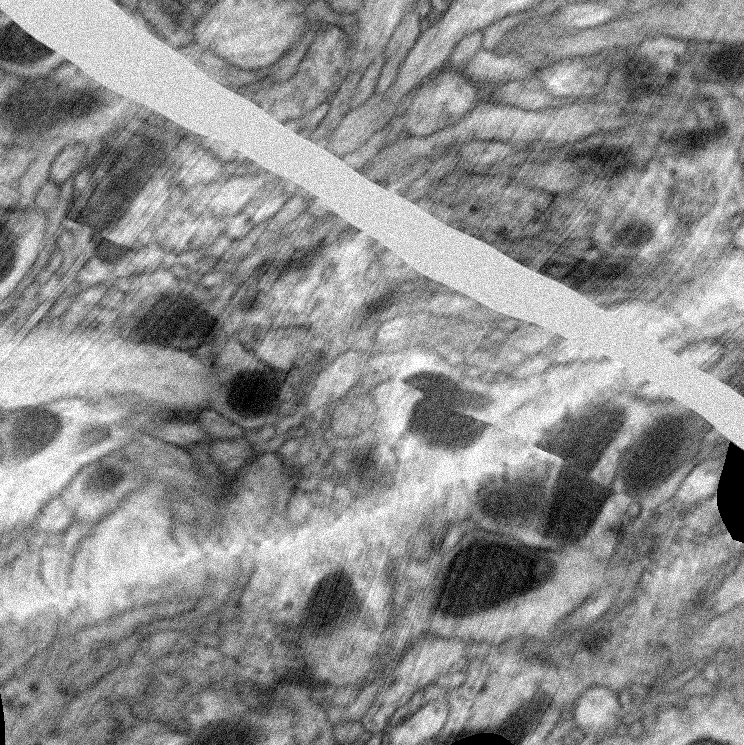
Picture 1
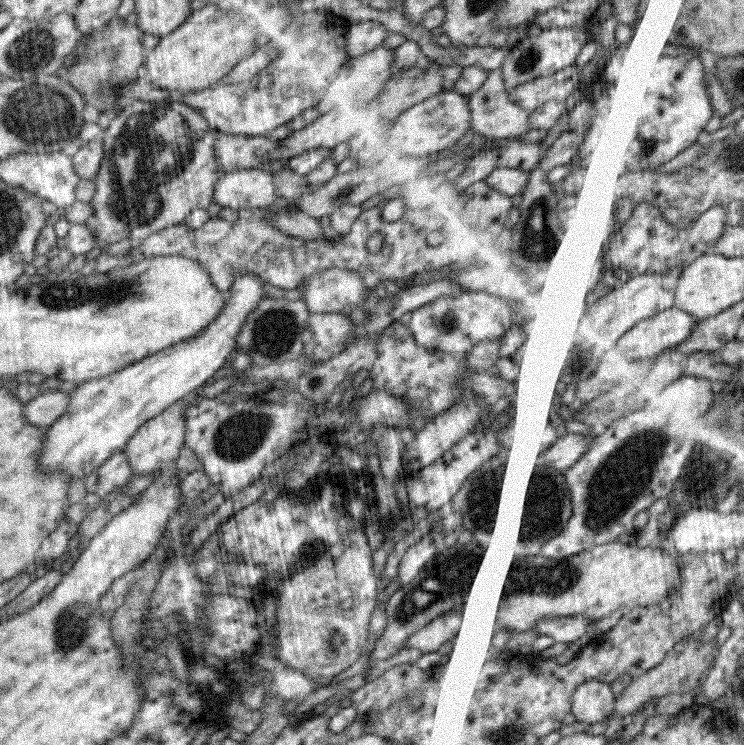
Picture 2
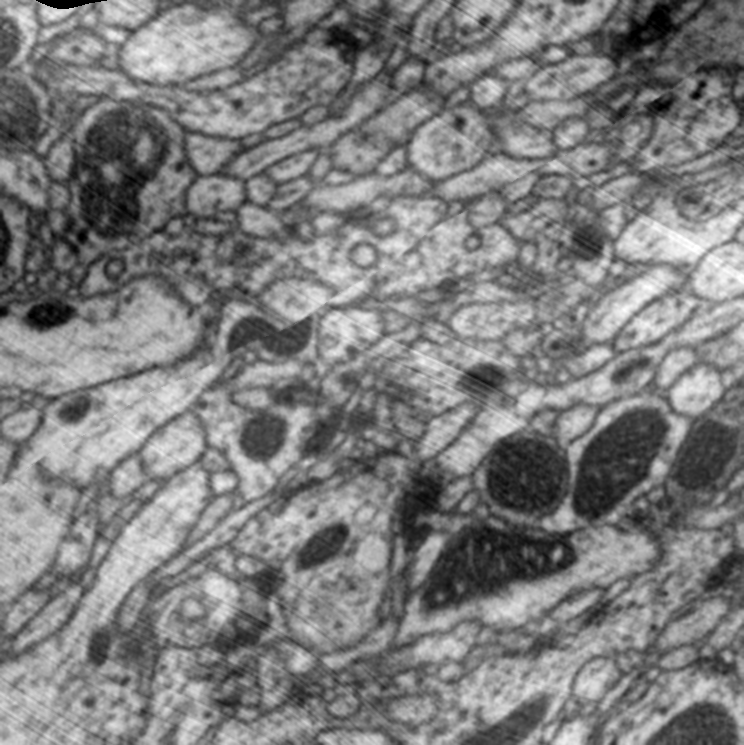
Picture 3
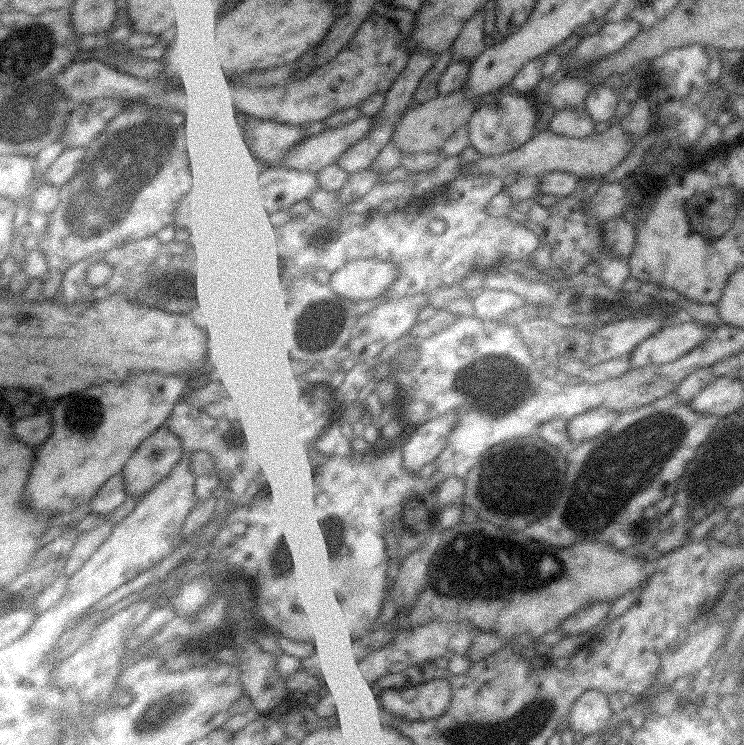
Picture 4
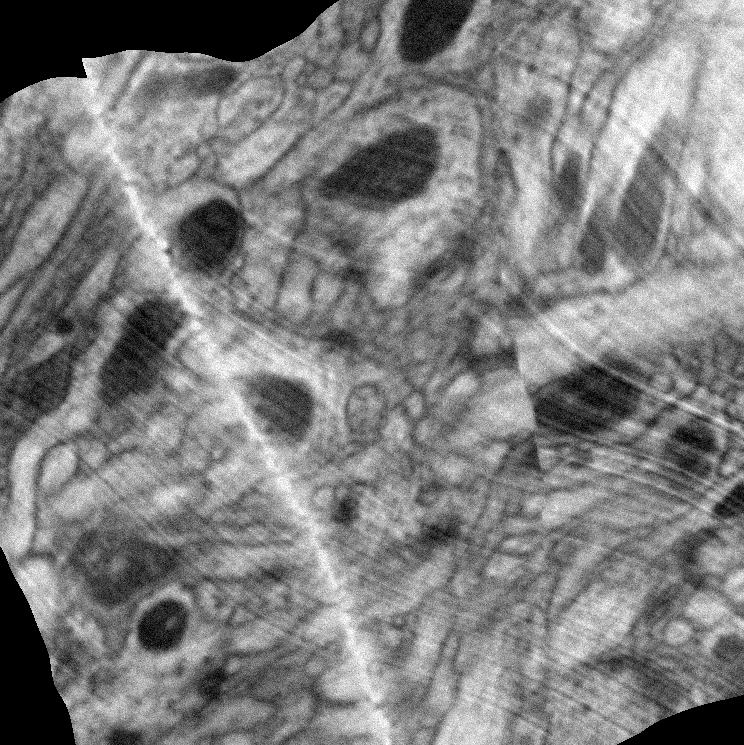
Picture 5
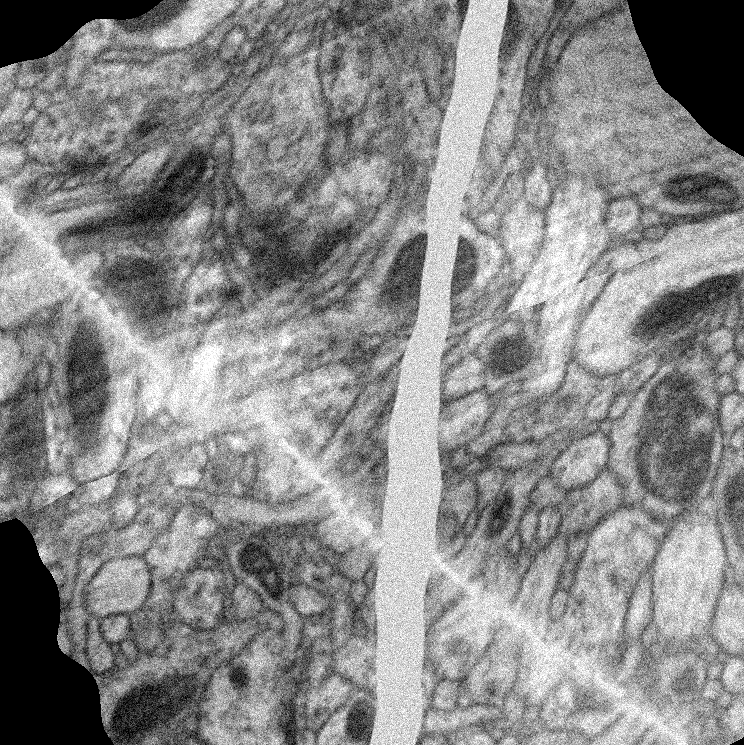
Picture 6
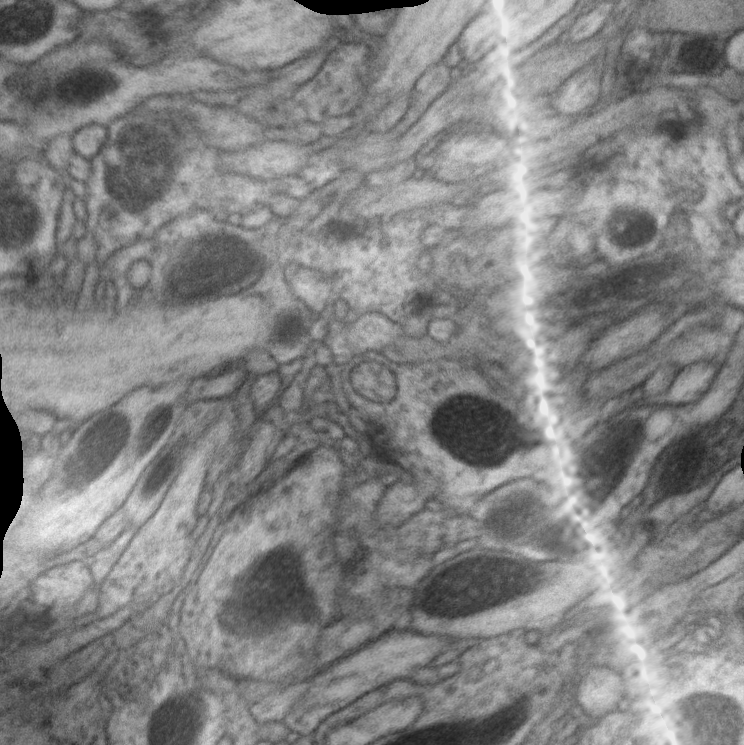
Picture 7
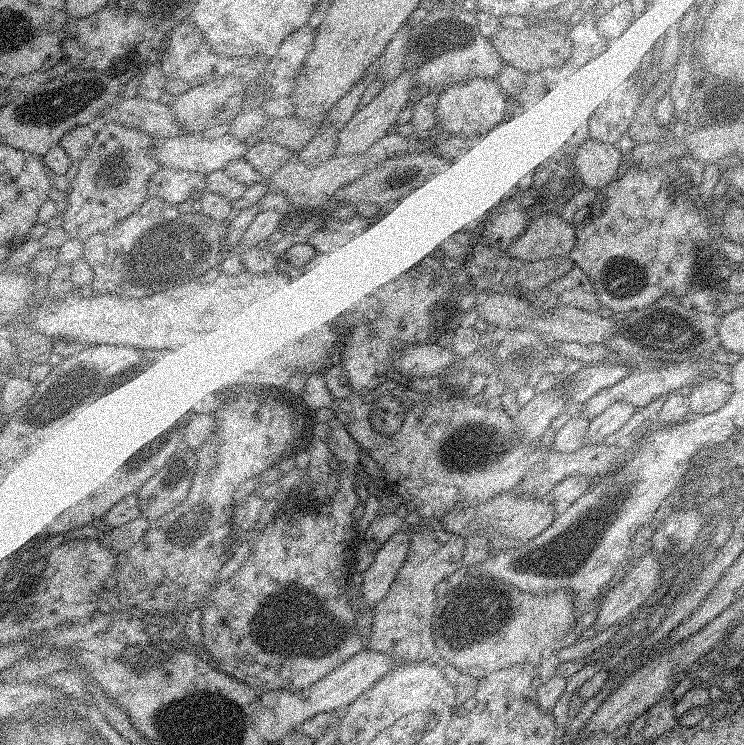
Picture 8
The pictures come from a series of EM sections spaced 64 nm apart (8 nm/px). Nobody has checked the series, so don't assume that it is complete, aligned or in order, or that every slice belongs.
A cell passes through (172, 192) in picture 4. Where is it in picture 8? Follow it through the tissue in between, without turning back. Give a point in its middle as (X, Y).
(115, 182)

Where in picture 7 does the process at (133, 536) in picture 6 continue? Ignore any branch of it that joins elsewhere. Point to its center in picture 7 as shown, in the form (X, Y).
(614, 345)

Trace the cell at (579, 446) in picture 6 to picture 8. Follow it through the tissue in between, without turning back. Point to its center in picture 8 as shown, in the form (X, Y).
(174, 186)

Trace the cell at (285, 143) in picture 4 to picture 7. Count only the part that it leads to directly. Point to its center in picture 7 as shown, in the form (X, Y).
(226, 129)

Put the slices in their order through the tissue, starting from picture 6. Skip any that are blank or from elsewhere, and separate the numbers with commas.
6, 2, 3, 4, 1, 7, 5, 8

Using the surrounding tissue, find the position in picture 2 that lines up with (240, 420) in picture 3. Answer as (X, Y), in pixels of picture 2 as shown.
(219, 420)

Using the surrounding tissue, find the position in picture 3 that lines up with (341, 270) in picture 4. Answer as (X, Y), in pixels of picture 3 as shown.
(262, 286)

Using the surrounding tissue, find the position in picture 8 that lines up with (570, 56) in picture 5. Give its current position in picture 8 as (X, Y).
(129, 557)

